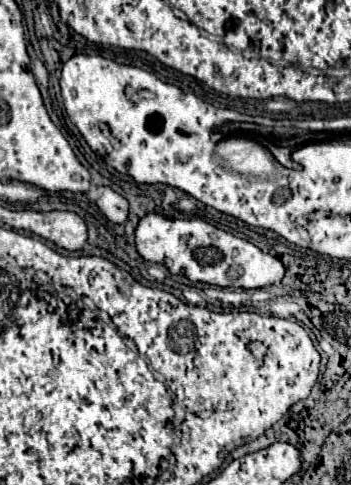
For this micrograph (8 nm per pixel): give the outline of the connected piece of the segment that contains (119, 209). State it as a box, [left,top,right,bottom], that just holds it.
[97,186,129,224]

